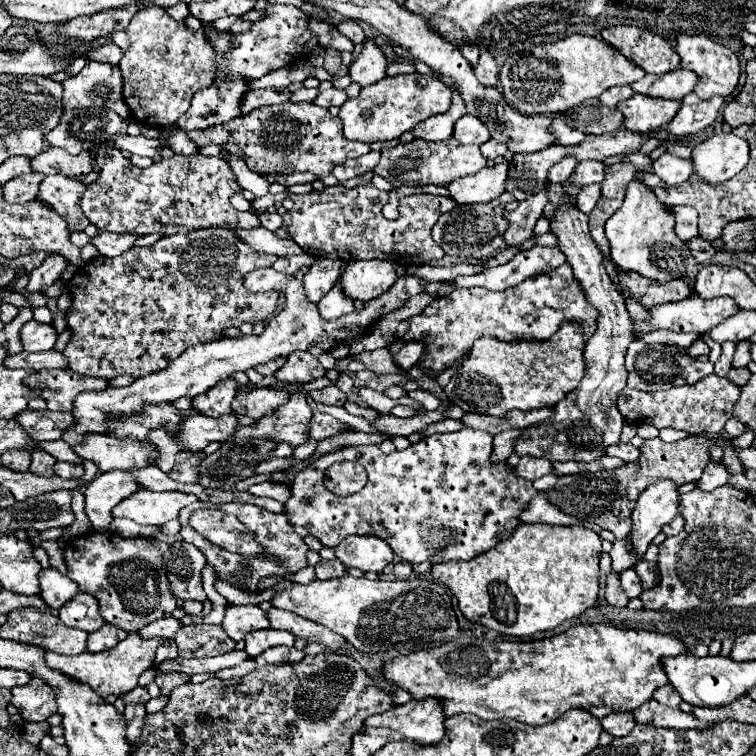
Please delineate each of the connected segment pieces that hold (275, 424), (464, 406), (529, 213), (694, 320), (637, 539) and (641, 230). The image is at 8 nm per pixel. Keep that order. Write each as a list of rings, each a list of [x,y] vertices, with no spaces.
[[[303,392],[291,394],[289,404],[285,408],[277,408],[273,416],[265,416],[265,420],[257,420],[257,426],[237,428],[235,438],[257,438],[269,436],[277,442],[289,442],[293,448],[303,444],[309,438],[309,418],[311,408],[305,400]]]
[[[563,322],[553,338],[549,340],[513,340],[503,342],[495,336],[481,336],[467,358],[467,362],[451,376],[449,384],[445,386],[447,398],[453,400],[461,410],[465,412],[477,412],[477,414],[491,414],[491,416],[505,416],[505,412],[519,408],[519,410],[533,410],[541,408],[545,404],[557,404],[561,402],[569,392],[577,388],[577,384],[583,378],[583,332],[581,326],[575,322]]]
[[[545,182],[541,192],[537,192],[533,196],[529,196],[527,200],[519,202],[519,206],[513,212],[505,212],[505,218],[509,218],[509,228],[505,232],[505,242],[509,246],[519,246],[533,236],[535,222],[543,214],[543,208],[549,200],[547,198],[549,196],[549,186],[551,186],[551,182]]]
[[[687,298],[671,304],[661,304],[649,310],[651,322],[635,322],[635,328],[639,332],[651,332],[659,328],[667,328],[673,332],[695,332],[703,334],[709,328],[715,328],[729,316],[737,314],[739,306],[729,298]]]
[[[661,480],[641,492],[631,512],[629,550],[633,552],[633,556],[645,556],[651,540],[661,532],[663,524],[667,524],[679,512],[677,504],[677,486],[669,480]]]
[[[631,180],[627,184],[623,206],[605,224],[613,262],[621,270],[633,270],[659,282],[689,276],[699,266],[699,262],[689,252],[687,242],[675,234],[673,224],[673,212],[669,210],[669,206],[657,200],[653,188],[649,188],[641,180]]]

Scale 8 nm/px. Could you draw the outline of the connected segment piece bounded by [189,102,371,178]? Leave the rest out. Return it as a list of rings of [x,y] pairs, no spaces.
[[[283,102],[273,106],[255,108],[251,114],[243,114],[237,120],[217,124],[205,130],[193,130],[189,138],[201,148],[209,144],[237,144],[243,150],[243,160],[251,172],[269,174],[291,174],[311,172],[317,178],[325,178],[337,164],[347,158],[367,154],[369,144],[353,144],[341,136],[341,120],[331,116],[327,108],[315,106],[313,102]]]

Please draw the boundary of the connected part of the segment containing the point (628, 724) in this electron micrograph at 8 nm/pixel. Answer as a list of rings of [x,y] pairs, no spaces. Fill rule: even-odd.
[[[611,712],[609,716],[601,718],[601,726],[613,736],[627,736],[633,730],[635,720],[631,712]]]

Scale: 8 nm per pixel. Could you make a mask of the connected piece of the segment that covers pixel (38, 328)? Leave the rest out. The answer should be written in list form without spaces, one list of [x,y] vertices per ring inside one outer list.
[[[29,320],[21,328],[21,340],[23,340],[23,350],[25,352],[43,352],[51,350],[57,342],[57,330],[53,324],[43,324],[37,320]]]

